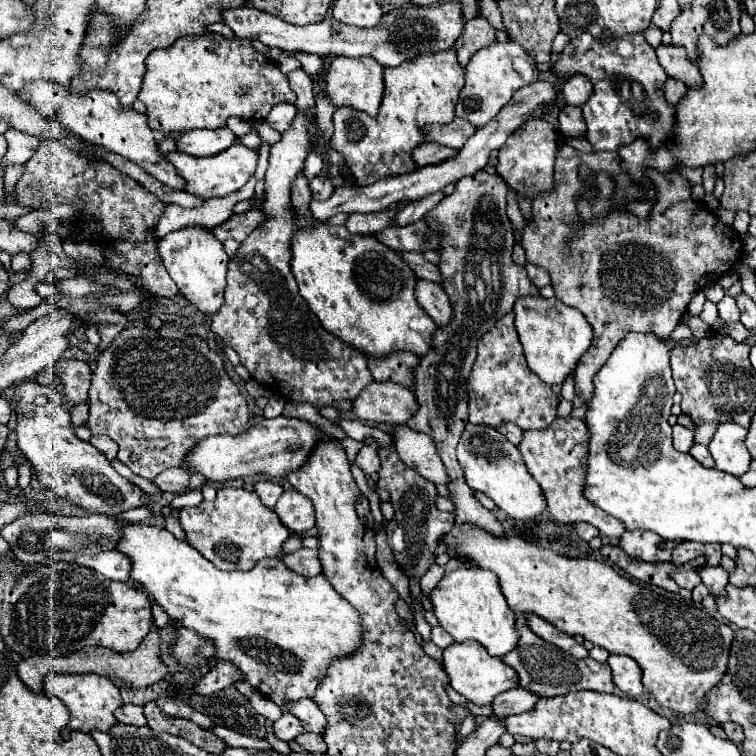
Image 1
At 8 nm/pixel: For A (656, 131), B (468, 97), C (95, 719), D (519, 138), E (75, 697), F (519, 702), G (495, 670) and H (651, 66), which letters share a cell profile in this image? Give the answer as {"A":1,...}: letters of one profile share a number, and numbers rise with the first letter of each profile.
{"A":1,"B":2,"C":3,"D":4,"E":3,"F":5,"G":6,"H":1}

